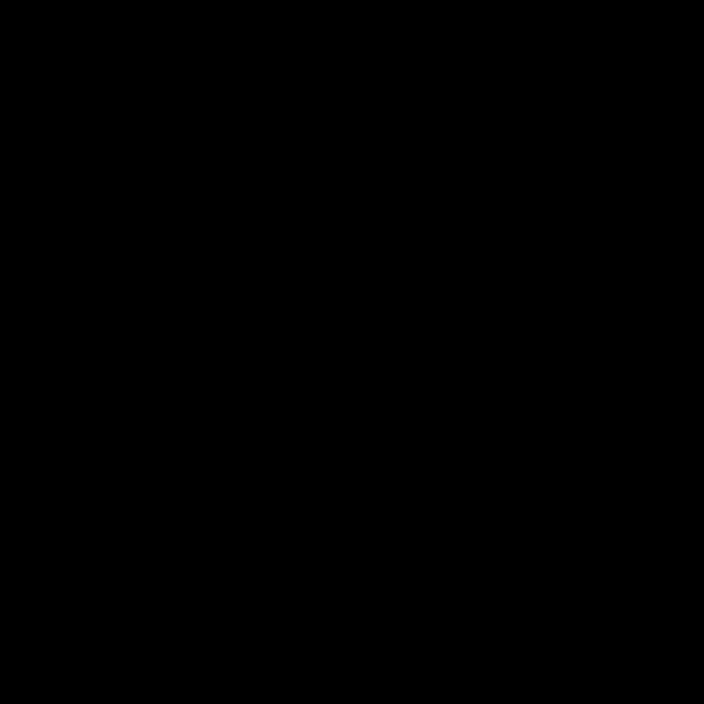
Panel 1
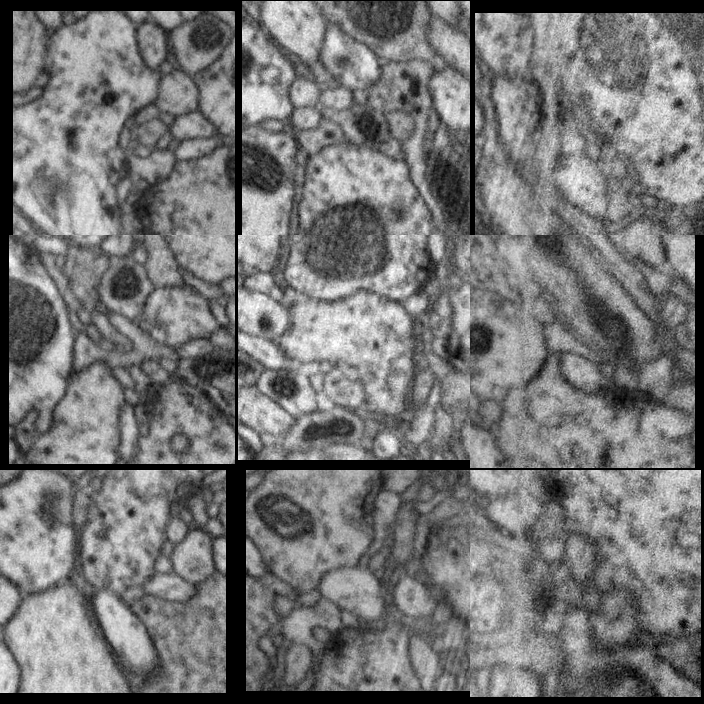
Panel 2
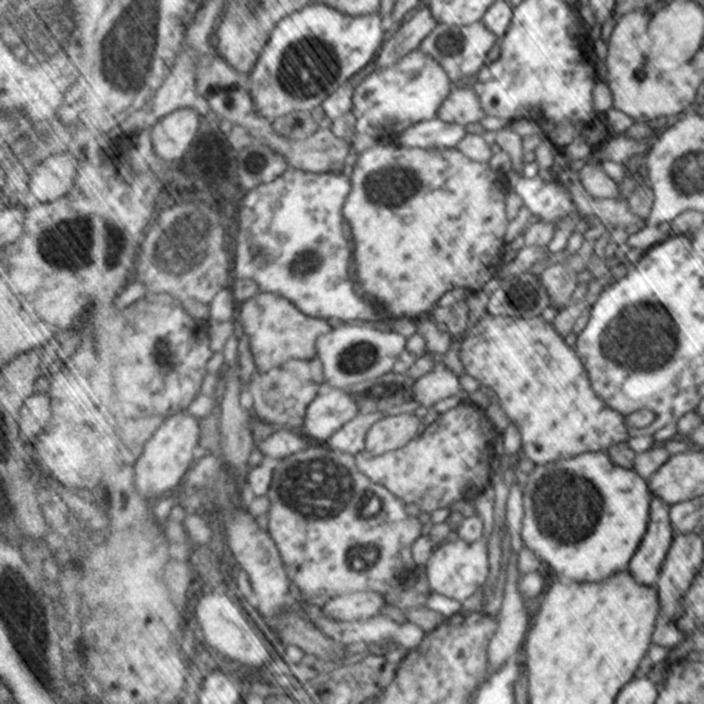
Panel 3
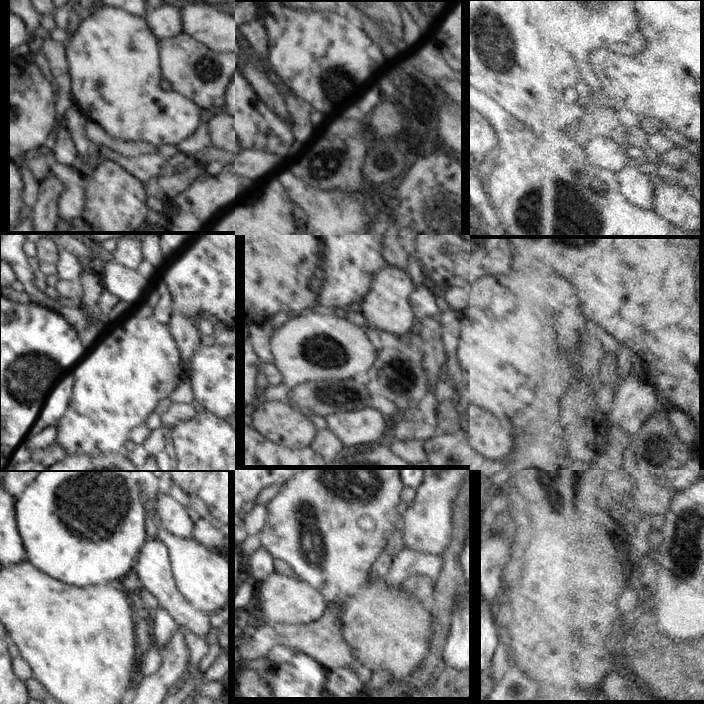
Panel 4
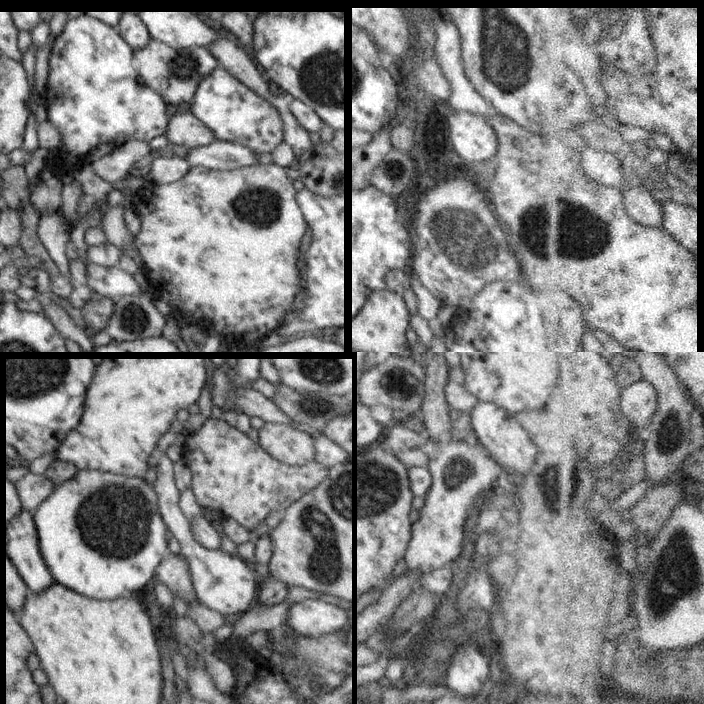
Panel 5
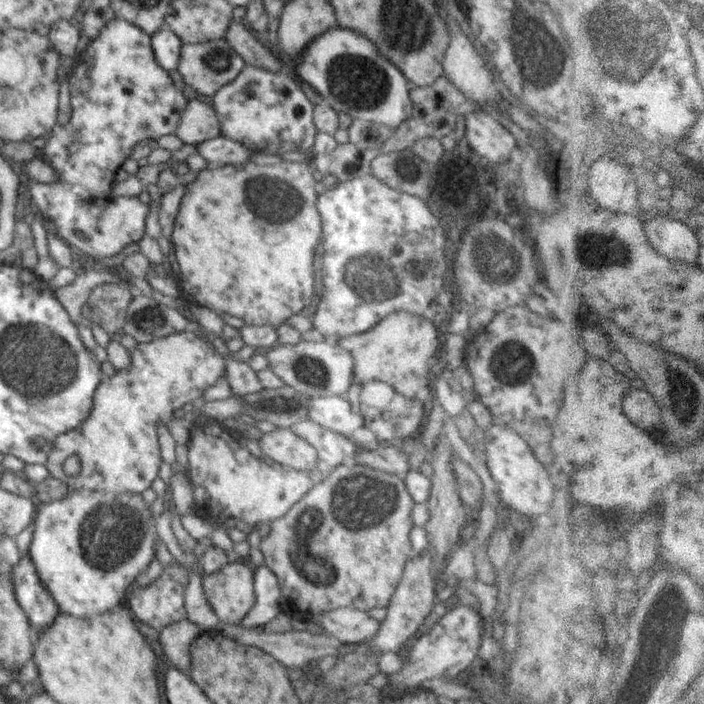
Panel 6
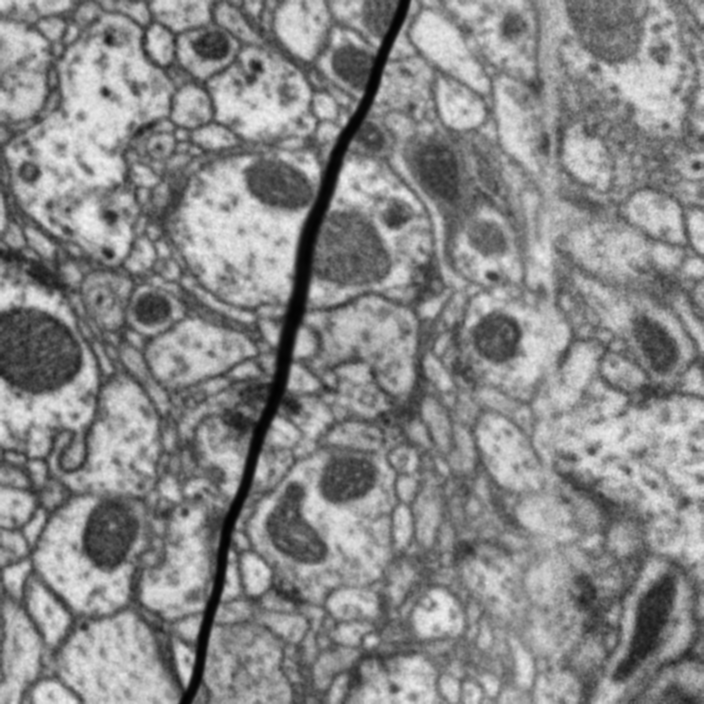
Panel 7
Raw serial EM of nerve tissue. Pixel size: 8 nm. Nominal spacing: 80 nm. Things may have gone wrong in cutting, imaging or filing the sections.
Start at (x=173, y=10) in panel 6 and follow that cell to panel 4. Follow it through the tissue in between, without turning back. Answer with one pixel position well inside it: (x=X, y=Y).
(x=213, y=26)

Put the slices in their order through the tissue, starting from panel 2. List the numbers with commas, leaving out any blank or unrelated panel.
2, 7, 6, 3, 5, 4

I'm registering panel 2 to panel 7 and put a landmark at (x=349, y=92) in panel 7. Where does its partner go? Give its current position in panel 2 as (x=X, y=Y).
(x=327, y=81)

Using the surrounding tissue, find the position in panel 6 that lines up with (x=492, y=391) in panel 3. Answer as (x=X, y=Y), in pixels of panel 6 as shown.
(x=184, y=414)

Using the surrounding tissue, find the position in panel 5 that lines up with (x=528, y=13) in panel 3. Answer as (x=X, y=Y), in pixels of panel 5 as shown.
(x=107, y=36)

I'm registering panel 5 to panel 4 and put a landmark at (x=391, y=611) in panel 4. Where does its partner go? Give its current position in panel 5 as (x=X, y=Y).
(x=399, y=622)

